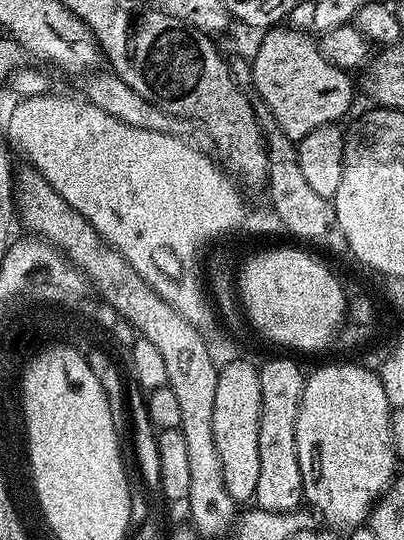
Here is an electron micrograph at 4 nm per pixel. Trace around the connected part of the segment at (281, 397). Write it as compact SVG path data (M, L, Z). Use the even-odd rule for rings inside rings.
M271 359L259 367L261 381L261 421L257 449L261 453L261 473L257 473L254 506L269 513L289 513L304 506L301 465L297 461L297 417L303 396L305 371L291 359Z

